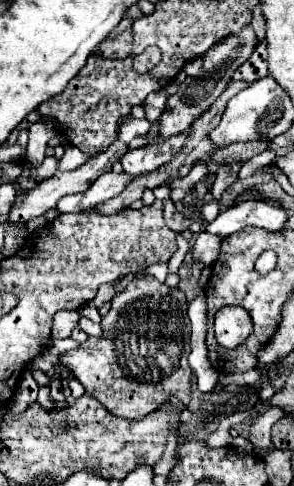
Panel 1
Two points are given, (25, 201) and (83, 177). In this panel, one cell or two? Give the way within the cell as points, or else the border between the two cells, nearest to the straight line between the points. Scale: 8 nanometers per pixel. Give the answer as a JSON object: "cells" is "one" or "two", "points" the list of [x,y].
{"cells":"one","points":[[39,200]]}

